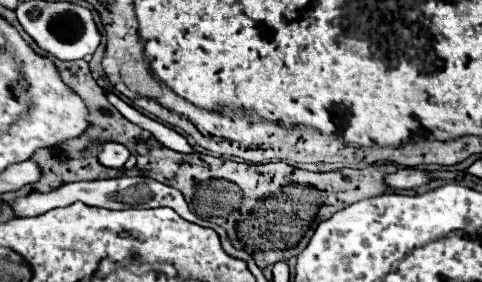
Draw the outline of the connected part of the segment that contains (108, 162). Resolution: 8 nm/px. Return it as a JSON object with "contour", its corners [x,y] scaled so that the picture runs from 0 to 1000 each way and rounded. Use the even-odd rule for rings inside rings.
{"contour":[[[216,507],[216,521],[203,543],[203,578],[216,592],[237,592],[237,599],[253,599],[257,578],[266,571],[270,543],[257,514],[249,507]]]}

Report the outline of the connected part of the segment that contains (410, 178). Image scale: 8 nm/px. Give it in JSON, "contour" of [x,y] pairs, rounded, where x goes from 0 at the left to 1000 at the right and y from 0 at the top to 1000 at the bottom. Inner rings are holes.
{"contour":[[[826,599],[817,621],[797,628],[797,649],[809,670],[863,670],[888,642],[888,621],[867,599]]]}

